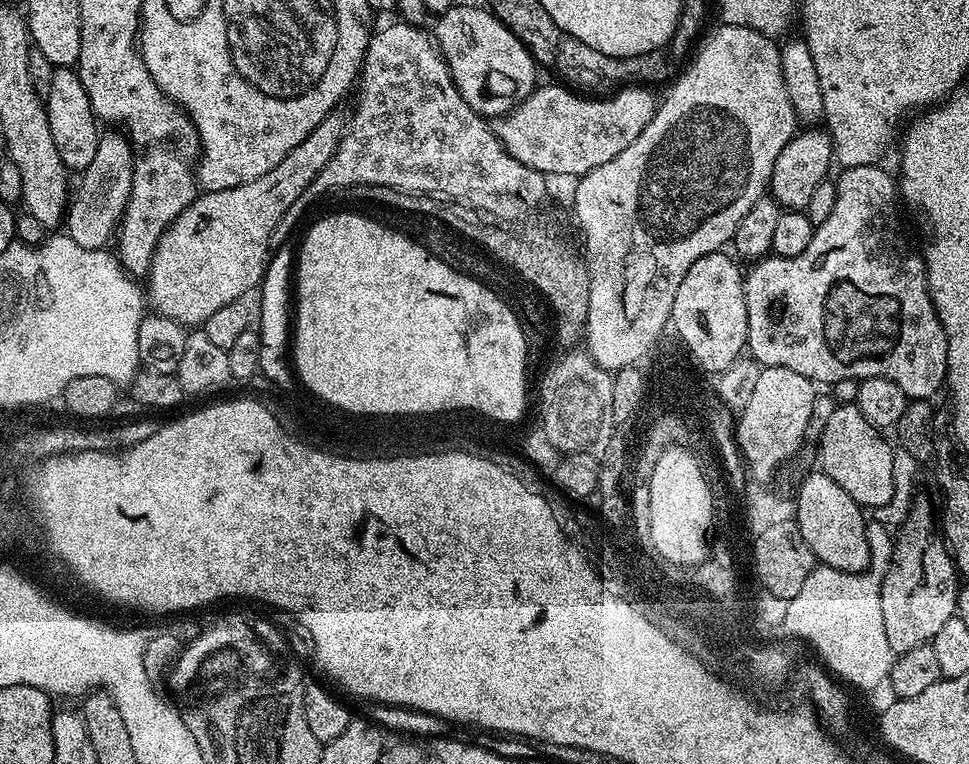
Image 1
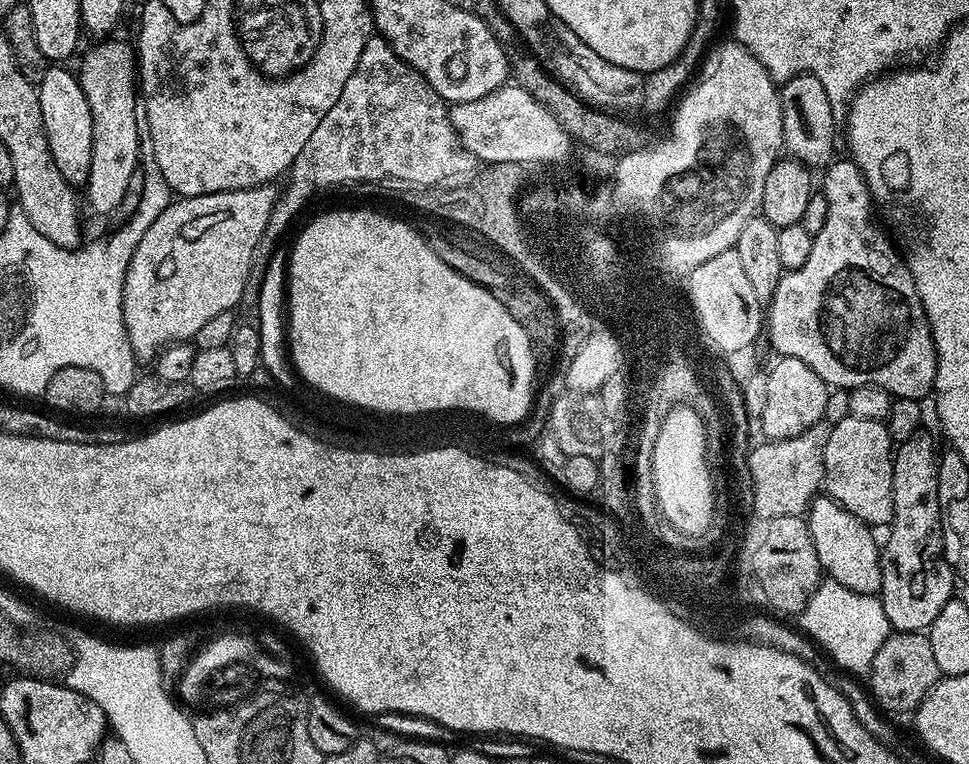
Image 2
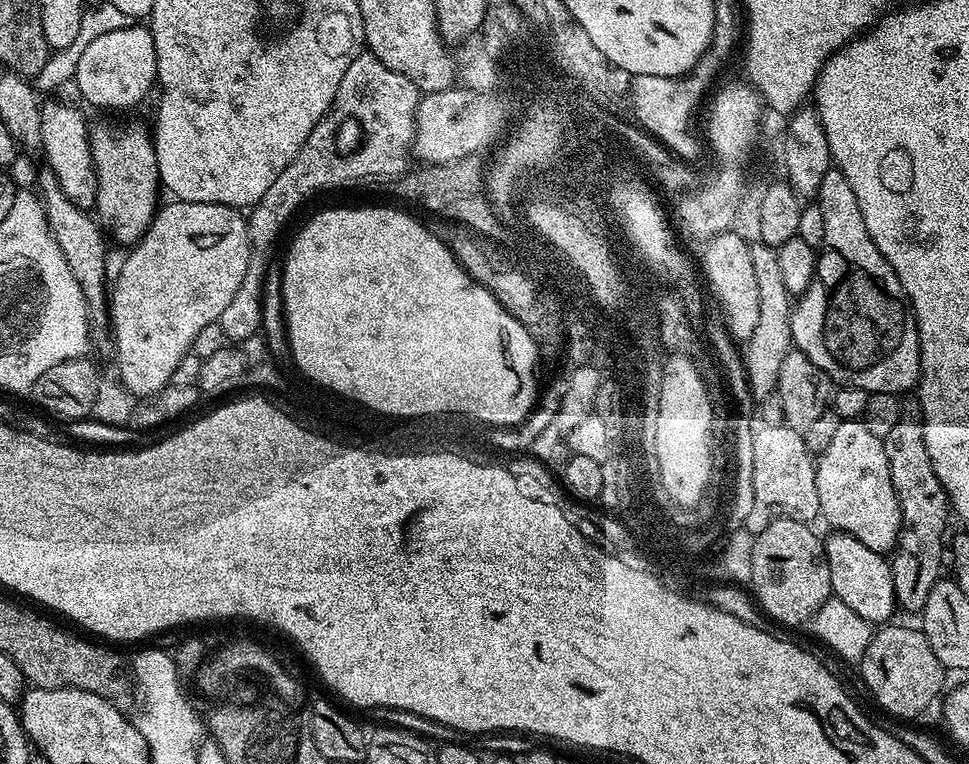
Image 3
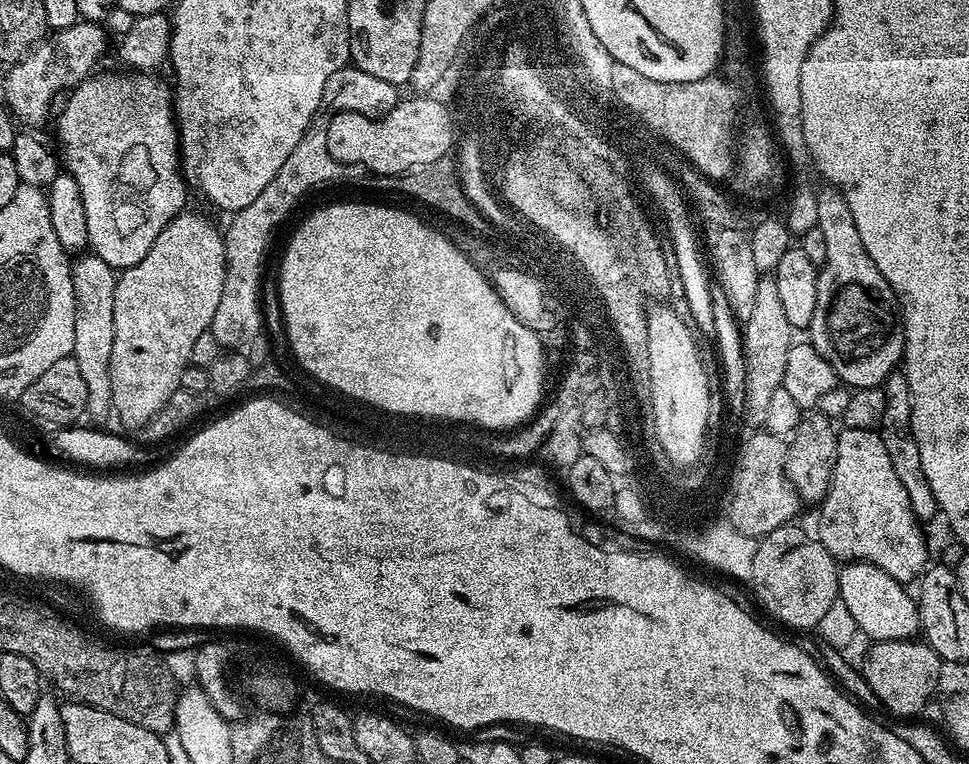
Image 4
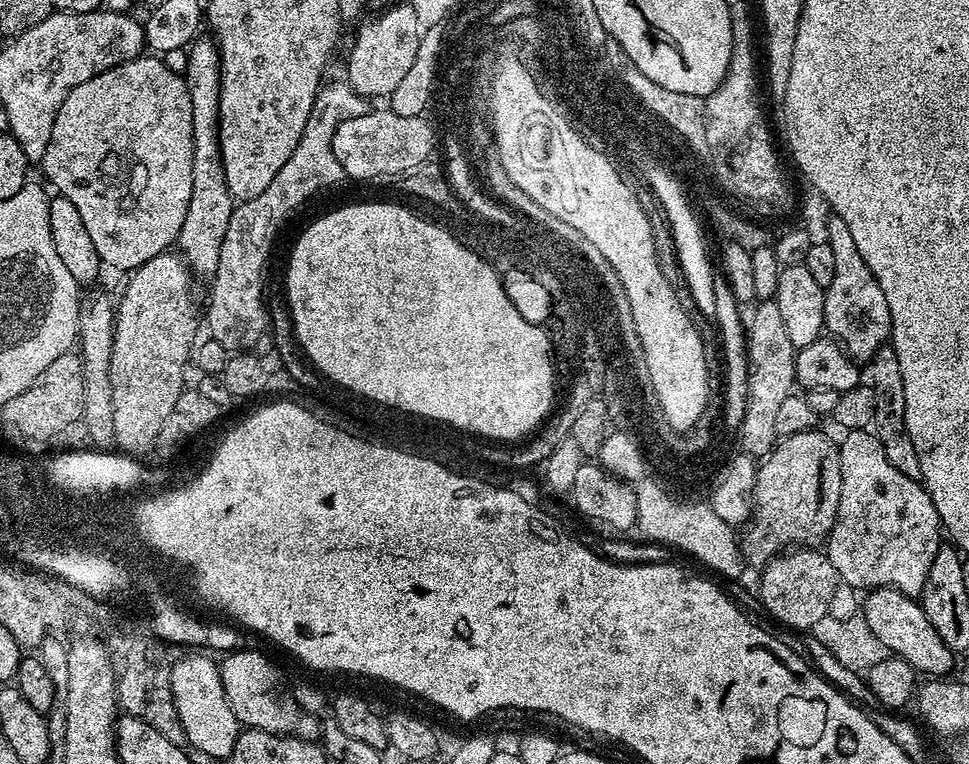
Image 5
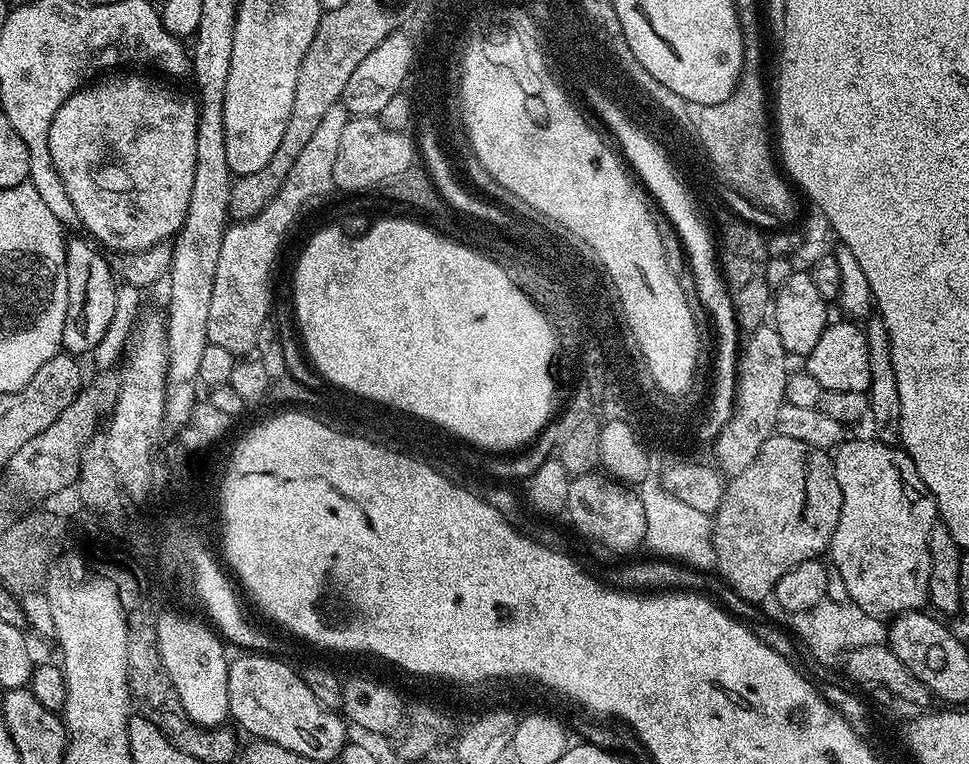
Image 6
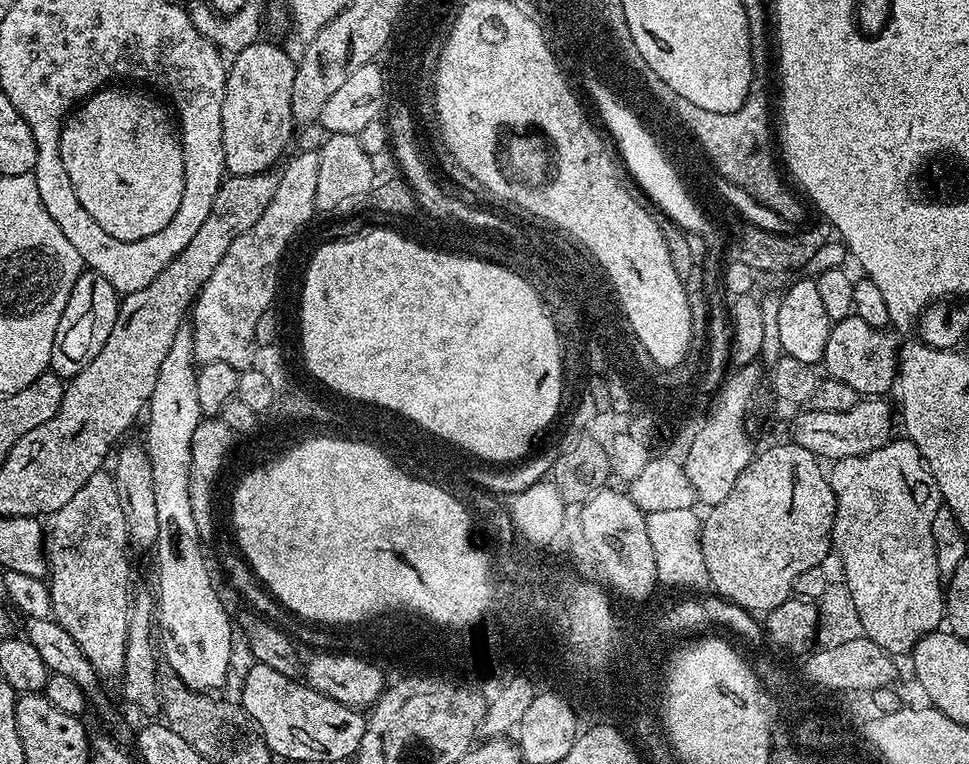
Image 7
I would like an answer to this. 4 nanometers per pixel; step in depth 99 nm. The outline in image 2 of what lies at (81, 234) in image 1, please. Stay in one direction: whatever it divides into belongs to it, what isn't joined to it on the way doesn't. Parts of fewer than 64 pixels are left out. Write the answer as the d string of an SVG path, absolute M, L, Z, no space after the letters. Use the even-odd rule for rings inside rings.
M110 38L107 40L99 41L98 45L94 48L90 49L84 56L80 68L77 69L77 76L79 78L79 84L82 86L83 94L86 95L86 100L90 105L90 112L91 112L91 125L93 127L93 141L91 142L91 162L90 162L90 176L87 179L87 182L84 186L84 191L86 191L86 202L84 198L84 204L96 214L106 214L114 209L116 209L125 198L128 188L130 186L130 180L134 174L134 170L139 167L140 164L140 136L142 140L142 130L138 128L138 122L140 123L140 112L138 109L138 88L136 85L136 55L135 49L133 45L128 41L122 42L120 40L112 40L116 38Z

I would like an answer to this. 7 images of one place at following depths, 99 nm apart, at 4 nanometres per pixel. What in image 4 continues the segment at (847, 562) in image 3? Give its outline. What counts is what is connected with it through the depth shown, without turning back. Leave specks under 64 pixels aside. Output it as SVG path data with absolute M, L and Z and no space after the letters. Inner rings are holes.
M848 562L840 568L840 594L839 603L850 610L854 617L857 629L867 636L869 641L878 640L911 640L920 632L920 610L917 601L907 592L905 585L901 581L890 578L886 570L878 570L872 564L862 564L859 562Z

